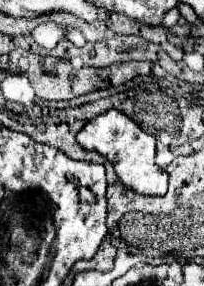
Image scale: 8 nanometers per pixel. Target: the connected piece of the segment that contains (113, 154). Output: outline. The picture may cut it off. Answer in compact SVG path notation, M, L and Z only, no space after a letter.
M109 110L91 118L77 134L77 142L87 150L95 150L105 156L115 166L119 180L137 194L163 196L167 192L169 176L155 164L155 138L143 132L129 116L123 116L119 110Z

